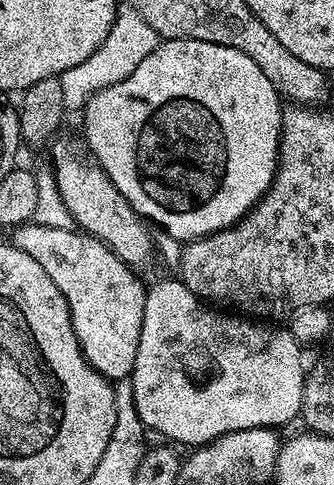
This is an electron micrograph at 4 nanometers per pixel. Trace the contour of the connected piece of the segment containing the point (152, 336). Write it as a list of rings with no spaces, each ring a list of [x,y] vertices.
[[[173,279],[173,281],[160,281],[156,286],[149,288],[146,292],[146,307],[142,315],[142,335],[138,339],[138,355],[134,359],[131,379],[134,389],[134,404],[138,411],[138,418],[144,424],[146,430],[153,433],[161,433],[161,438],[169,442],[184,441],[188,437],[188,416],[191,413],[212,413],[212,437],[221,437],[234,431],[246,431],[247,429],[270,429],[281,427],[287,421],[297,420],[300,417],[302,407],[302,395],[304,394],[304,379],[306,376],[306,364],[304,357],[300,354],[300,345],[296,342],[296,337],[288,329],[271,329],[271,324],[257,323],[244,315],[233,315],[228,311],[217,311],[209,307],[205,302],[196,297],[183,281]]]

